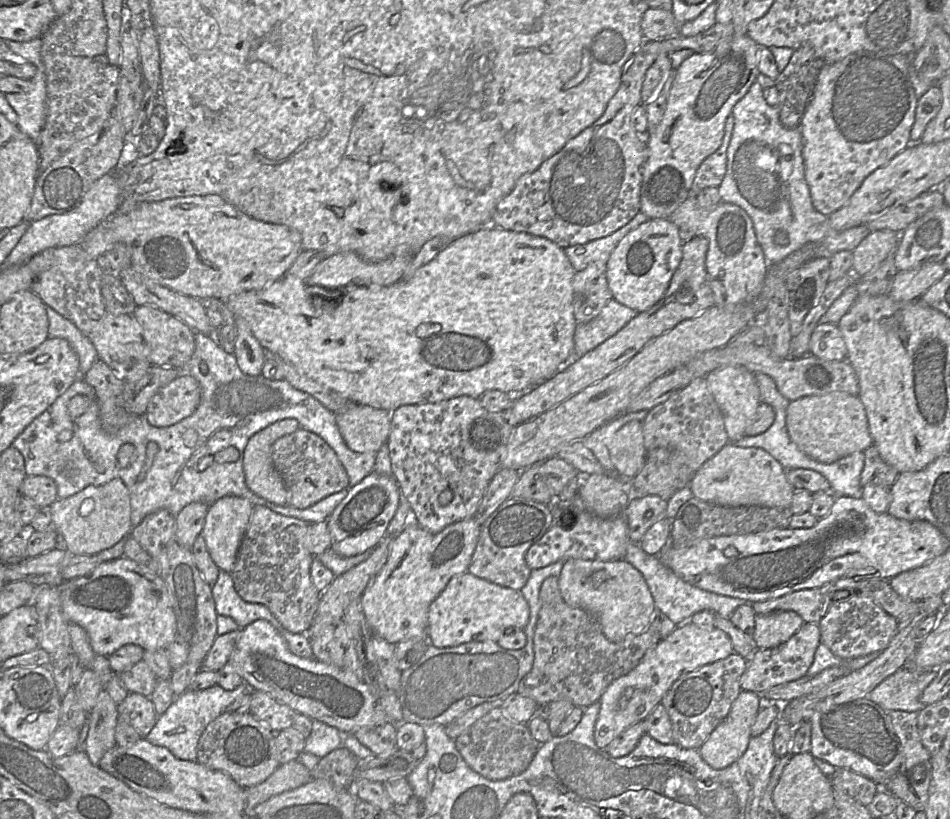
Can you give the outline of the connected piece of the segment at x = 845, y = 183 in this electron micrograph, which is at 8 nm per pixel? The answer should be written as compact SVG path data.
M858 51L839 61L821 64L799 124L803 138L804 177L815 210L828 216L841 208L870 173L887 164L910 144L916 105L908 55Z

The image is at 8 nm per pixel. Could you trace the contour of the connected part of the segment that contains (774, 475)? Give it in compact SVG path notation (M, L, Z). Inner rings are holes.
M731 442L695 472L689 486L695 498L727 507L788 508L794 492L786 470L769 453L760 448L741 448Z

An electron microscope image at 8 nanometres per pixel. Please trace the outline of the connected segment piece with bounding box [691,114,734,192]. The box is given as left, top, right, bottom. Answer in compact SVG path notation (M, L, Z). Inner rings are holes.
M731 114L726 118L724 133L720 146L715 152L706 157L699 165L693 179L691 190L701 190L706 187L718 187L726 171L727 147L734 126Z

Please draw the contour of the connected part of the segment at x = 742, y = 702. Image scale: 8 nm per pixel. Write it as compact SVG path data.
M740 691L728 715L698 749L701 757L709 766L714 769L722 769L742 756L752 737L751 727L764 704L765 700L762 695L751 691Z

